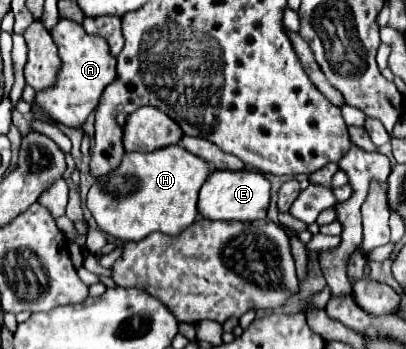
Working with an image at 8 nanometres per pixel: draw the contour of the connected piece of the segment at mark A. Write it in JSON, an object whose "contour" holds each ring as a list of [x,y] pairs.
{"contour":[[[60,18],[52,28],[52,40],[58,46],[62,66],[58,68],[56,82],[50,88],[36,90],[34,106],[50,114],[52,120],[66,126],[82,126],[90,112],[94,112],[102,90],[116,80],[116,58],[110,56],[110,46],[102,36],[90,36],[78,22]]]}

